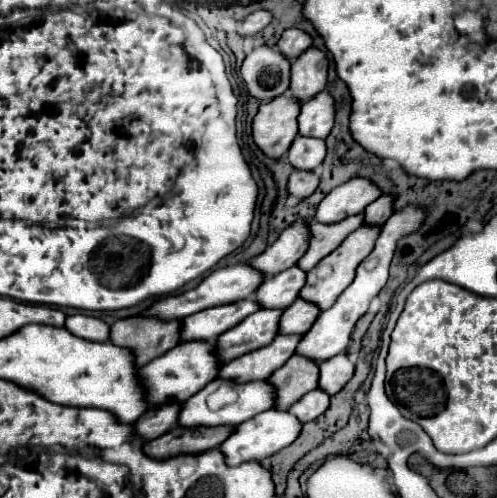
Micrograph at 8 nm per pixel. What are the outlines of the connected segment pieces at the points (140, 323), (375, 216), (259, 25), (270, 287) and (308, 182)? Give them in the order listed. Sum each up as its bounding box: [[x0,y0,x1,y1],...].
[[110,318,180,366],[364,194,392,226],[238,10,270,36],[256,266,306,310],[288,170,318,200]]

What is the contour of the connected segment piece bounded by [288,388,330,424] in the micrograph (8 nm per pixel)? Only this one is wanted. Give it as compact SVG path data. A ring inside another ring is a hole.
M312 390L306 396L302 396L296 404L292 404L292 408L288 410L290 414L294 414L302 424L316 420L322 412L326 412L326 408L330 406L330 396L322 390Z

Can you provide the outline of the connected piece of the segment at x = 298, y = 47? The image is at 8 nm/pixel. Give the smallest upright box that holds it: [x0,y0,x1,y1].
[278,28,312,60]

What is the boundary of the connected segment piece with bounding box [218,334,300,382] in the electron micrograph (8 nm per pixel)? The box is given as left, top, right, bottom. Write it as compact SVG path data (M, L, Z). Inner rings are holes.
M276 336L272 344L258 348L254 352L248 352L244 356L238 356L226 364L222 364L218 378L222 380L234 380L234 382L254 382L254 380L266 380L274 370L278 370L298 346L300 336Z

